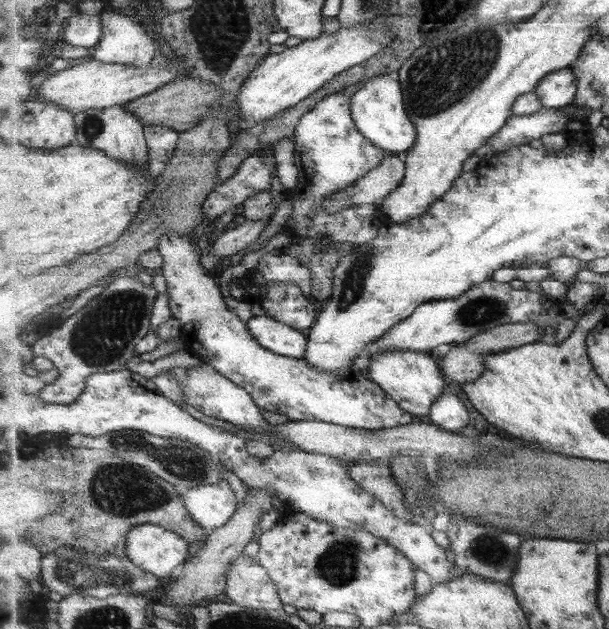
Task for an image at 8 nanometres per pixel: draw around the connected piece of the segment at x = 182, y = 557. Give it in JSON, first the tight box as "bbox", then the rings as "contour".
{"bbox":[126,524,189,582],"contour":[[[142,524],[128,532],[126,553],[137,566],[166,582],[188,562],[189,543],[166,527]]]}

